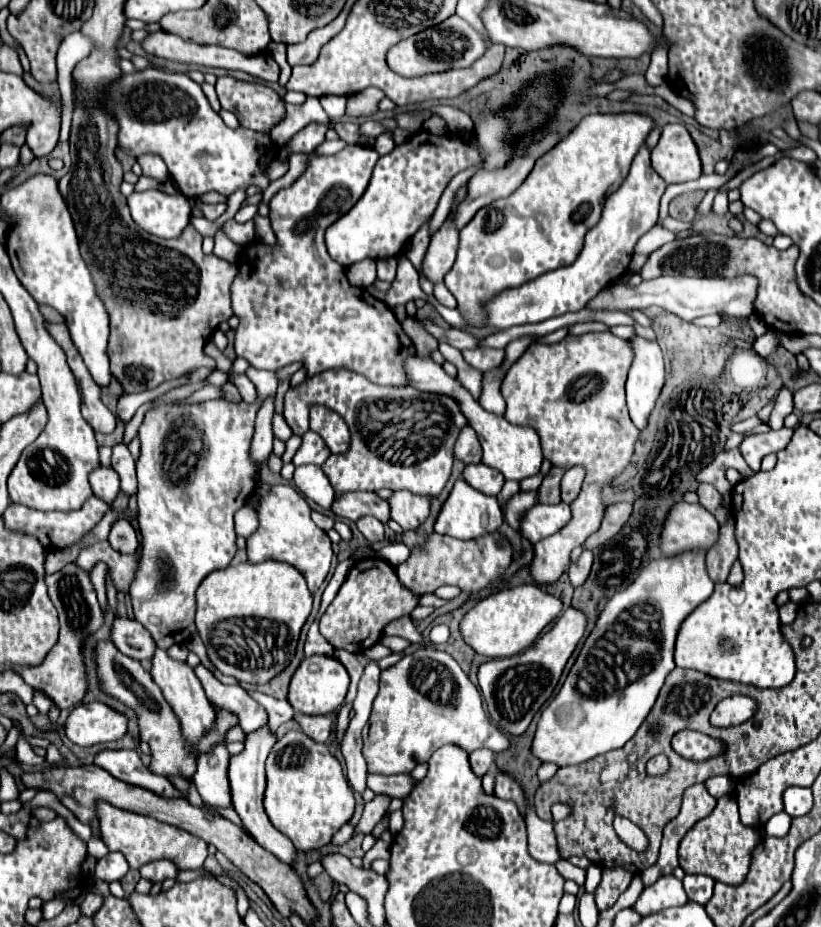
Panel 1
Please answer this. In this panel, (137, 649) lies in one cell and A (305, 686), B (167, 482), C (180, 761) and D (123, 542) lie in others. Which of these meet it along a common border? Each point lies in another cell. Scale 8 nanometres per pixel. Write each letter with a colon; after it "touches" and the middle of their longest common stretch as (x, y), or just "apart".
A: apart
B: touches (147, 630)
C: touches (123, 652)
D: apart

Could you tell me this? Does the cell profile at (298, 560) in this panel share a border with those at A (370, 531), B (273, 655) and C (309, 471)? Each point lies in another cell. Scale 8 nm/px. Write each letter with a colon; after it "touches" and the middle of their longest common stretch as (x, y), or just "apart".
A: apart
B: touches (290, 566)
C: touches (302, 495)

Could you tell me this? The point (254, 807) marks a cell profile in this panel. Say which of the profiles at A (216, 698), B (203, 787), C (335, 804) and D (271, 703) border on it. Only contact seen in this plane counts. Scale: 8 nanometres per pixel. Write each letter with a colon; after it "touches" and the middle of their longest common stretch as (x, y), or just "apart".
A: touches (255, 730)
B: touches (228, 781)
C: touches (263, 804)
D: touches (268, 730)

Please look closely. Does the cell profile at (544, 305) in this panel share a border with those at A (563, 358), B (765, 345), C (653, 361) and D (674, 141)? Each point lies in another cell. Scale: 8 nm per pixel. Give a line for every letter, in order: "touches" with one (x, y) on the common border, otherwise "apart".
A: apart
B: apart
C: apart
D: touches (655, 170)

